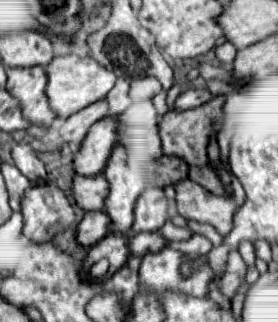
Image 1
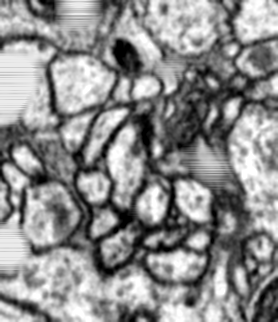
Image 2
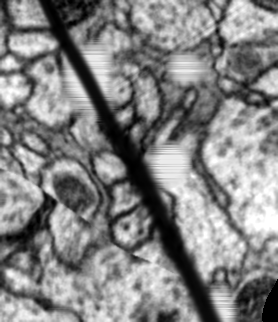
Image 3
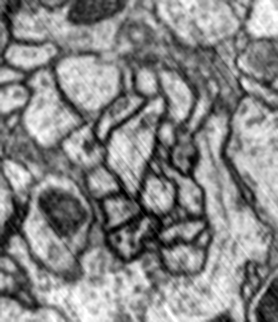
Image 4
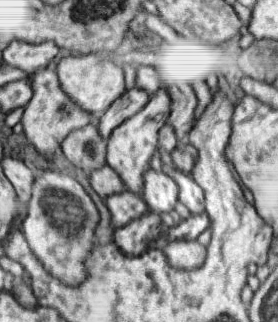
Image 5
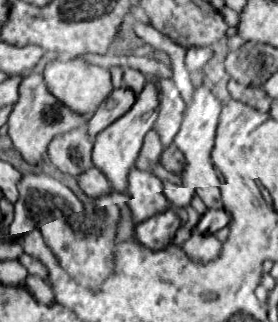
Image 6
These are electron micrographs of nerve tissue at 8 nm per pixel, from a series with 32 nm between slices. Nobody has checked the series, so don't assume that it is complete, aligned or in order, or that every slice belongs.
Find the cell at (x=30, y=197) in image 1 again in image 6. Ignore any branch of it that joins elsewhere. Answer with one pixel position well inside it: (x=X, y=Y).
(x=80, y=225)

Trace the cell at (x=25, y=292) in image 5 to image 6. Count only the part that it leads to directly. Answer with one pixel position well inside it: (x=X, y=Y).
(x=40, y=290)

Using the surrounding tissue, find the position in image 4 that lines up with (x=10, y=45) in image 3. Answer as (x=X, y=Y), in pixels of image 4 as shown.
(x=6, y=56)

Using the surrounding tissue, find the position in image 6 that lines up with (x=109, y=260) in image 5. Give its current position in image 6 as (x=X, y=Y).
(x=124, y=257)

